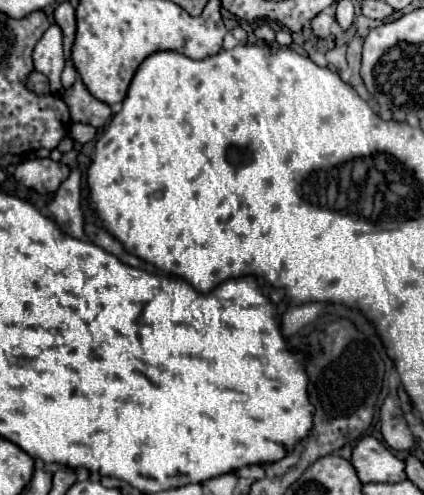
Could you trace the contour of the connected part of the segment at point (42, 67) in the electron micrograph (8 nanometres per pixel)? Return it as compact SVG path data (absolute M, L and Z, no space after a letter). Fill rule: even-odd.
M52 24L40 42L34 48L34 66L38 72L48 76L50 88L56 96L64 94L64 88L60 84L60 74L64 68L64 54L62 54L62 38L60 38L60 26Z

